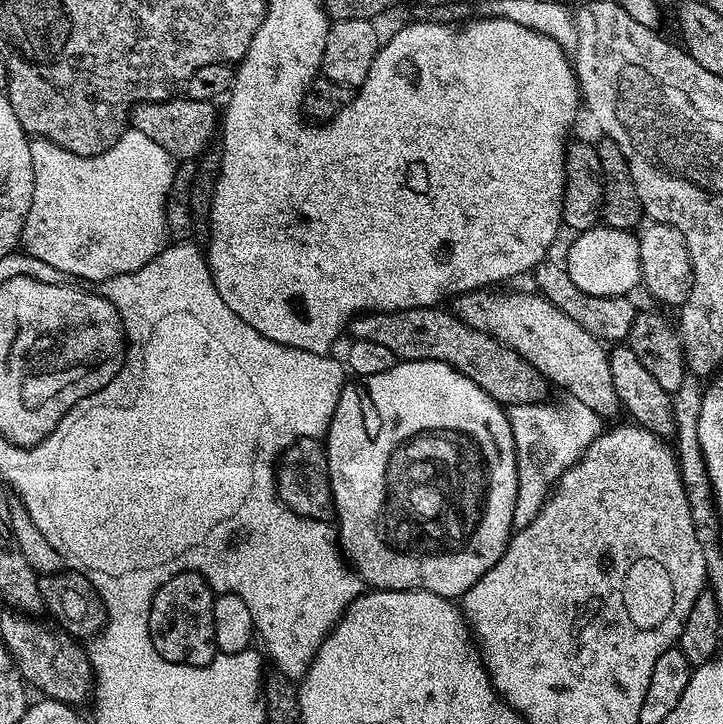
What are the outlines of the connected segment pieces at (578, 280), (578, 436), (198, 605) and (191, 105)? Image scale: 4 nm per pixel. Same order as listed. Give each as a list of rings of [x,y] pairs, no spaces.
[[[597,226],[579,233],[568,248],[566,267],[574,286],[590,296],[628,296],[641,287],[640,242],[635,231]]]
[[[564,398],[561,404],[548,403],[514,404],[507,409],[518,466],[518,494],[514,498],[512,515],[512,526],[516,530],[530,526],[530,522],[538,518],[554,485],[583,458],[589,446],[606,428],[601,416],[590,410],[590,406],[582,406],[582,402]]]
[[[197,572],[174,574],[174,578],[170,578],[170,582],[166,582],[156,591],[148,619],[150,622],[150,638],[154,642],[158,654],[162,654],[162,658],[166,658],[166,662],[185,664],[191,668],[207,669],[210,661],[217,656],[214,626],[212,625],[213,599],[214,593],[211,587],[206,586],[206,581]]]
[[[173,98],[138,104],[132,110],[130,124],[133,129],[146,138],[158,142],[162,150],[166,150],[180,162],[192,162],[199,158],[218,136],[218,108],[211,100],[189,100]]]

